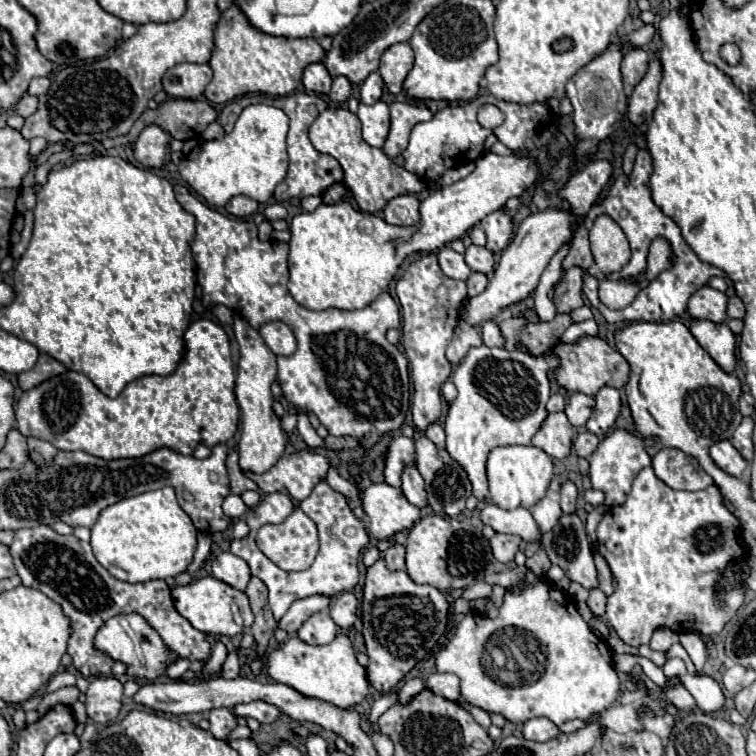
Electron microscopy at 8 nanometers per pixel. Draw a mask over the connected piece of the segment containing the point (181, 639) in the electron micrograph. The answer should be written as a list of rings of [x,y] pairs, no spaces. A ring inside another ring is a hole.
[[[39,525],[33,529],[19,529],[15,533],[15,541],[11,545],[11,553],[15,559],[15,567],[19,577],[23,579],[25,587],[39,589],[45,593],[51,601],[57,601],[61,605],[61,611],[71,621],[71,637],[67,653],[73,659],[73,667],[85,677],[101,677],[109,675],[113,667],[113,659],[105,657],[99,649],[93,645],[93,637],[105,621],[109,621],[115,615],[129,615],[139,613],[165,641],[167,649],[173,649],[179,659],[189,661],[207,661],[211,655],[211,645],[207,641],[207,635],[197,631],[187,619],[183,619],[175,605],[169,591],[169,585],[161,579],[145,581],[145,583],[125,583],[107,573],[103,569],[89,543],[83,543],[81,539],[73,535],[59,535],[47,525]]]

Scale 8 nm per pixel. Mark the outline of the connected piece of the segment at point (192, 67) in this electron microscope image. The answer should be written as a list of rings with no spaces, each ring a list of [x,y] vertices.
[[[179,63],[165,71],[165,75],[161,77],[161,85],[169,97],[197,99],[205,91],[211,77],[213,71],[207,63]]]

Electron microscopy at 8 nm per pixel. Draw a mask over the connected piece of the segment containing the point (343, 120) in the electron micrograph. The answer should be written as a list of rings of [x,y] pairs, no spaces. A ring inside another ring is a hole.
[[[333,107],[333,109],[325,109],[323,113],[319,113],[313,125],[309,127],[309,139],[317,151],[327,153],[341,163],[345,171],[345,183],[349,185],[361,211],[379,213],[389,199],[403,195],[403,193],[419,193],[425,189],[425,185],[413,173],[395,165],[383,153],[383,149],[375,149],[363,141],[361,123],[357,115],[345,107]]]

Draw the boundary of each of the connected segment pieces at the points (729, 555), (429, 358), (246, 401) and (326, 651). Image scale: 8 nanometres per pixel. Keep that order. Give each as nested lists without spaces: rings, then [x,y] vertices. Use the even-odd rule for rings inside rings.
[[[651,467],[643,469],[633,481],[627,501],[611,507],[597,527],[597,549],[615,577],[615,591],[607,597],[607,609],[603,615],[615,633],[633,647],[649,645],[653,631],[659,627],[669,627],[677,633],[697,631],[701,635],[719,635],[723,625],[743,603],[743,591],[731,591],[721,595],[727,601],[725,609],[715,605],[715,583],[719,573],[729,565],[729,561],[741,561],[747,555],[737,527],[737,517],[725,509],[715,485],[695,493],[675,491],[665,485]]]
[[[429,253],[411,261],[403,277],[397,281],[397,297],[403,315],[403,347],[411,363],[411,379],[415,389],[411,405],[413,423],[419,433],[425,433],[425,427],[437,421],[443,411],[439,391],[451,375],[451,363],[445,359],[445,349],[453,337],[453,329],[457,327],[463,301],[467,299],[467,287],[465,281],[445,277],[437,265],[437,257]]]
[[[239,313],[233,315],[233,329],[241,353],[235,381],[235,395],[241,407],[241,437],[237,443],[239,465],[243,471],[265,473],[279,461],[287,443],[285,431],[281,429],[281,421],[273,411],[273,395],[271,395],[271,385],[277,375],[277,357],[265,345],[259,331],[253,329]]]
[[[337,635],[329,645],[321,647],[313,647],[303,643],[299,637],[291,637],[283,643],[283,647],[267,653],[265,671],[275,683],[289,685],[309,699],[321,699],[339,709],[351,709],[369,695],[367,671],[357,663],[347,635]]]

